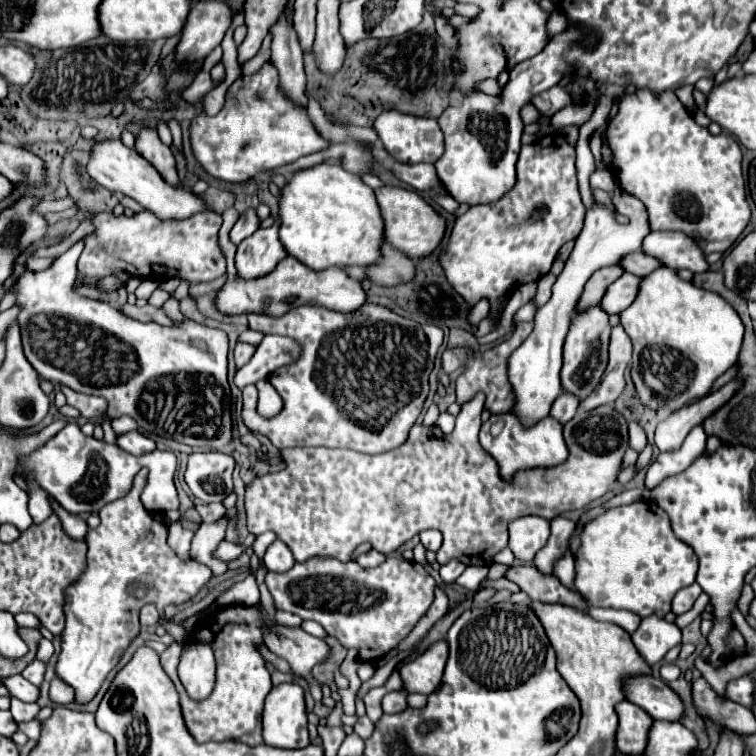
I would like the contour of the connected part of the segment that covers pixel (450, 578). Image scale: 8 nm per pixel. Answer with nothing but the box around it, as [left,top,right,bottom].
[440,559,466,583]

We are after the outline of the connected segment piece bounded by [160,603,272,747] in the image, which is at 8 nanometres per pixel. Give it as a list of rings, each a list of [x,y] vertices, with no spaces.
[[[262,603],[256,605],[228,605],[224,609],[220,609],[212,619],[208,621],[200,621],[192,631],[196,635],[196,639],[206,639],[208,645],[214,651],[216,657],[216,687],[214,693],[206,699],[206,701],[194,701],[188,697],[188,693],[184,693],[184,685],[178,679],[178,663],[182,657],[184,647],[180,643],[172,643],[168,645],[168,649],[164,653],[160,653],[160,663],[164,667],[164,671],[170,675],[170,679],[174,681],[178,693],[180,693],[180,707],[182,707],[182,715],[184,715],[184,723],[190,731],[190,735],[194,737],[196,743],[206,743],[206,741],[240,741],[246,743],[250,747],[256,747],[260,743],[264,743],[262,739],[262,711],[264,711],[264,699],[272,689],[272,679],[270,679],[270,671],[266,669],[266,661],[260,653],[260,645],[264,645],[264,635],[266,635],[266,627],[262,627],[264,623],[264,609]]]

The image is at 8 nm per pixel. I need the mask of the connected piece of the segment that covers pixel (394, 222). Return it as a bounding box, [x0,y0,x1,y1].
[376,185,446,259]

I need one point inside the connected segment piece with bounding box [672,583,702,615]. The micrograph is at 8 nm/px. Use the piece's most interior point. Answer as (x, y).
(685, 597)

